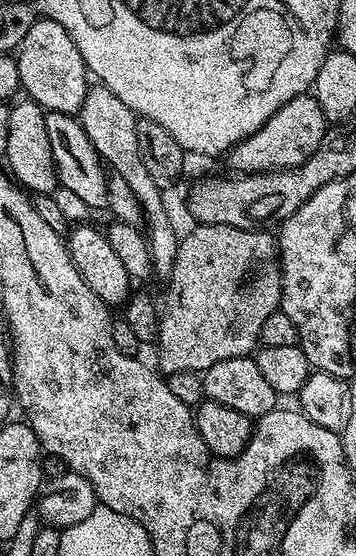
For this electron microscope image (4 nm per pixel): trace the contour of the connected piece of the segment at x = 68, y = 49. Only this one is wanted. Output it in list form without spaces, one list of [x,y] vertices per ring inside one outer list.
[[[45,17],[35,18],[32,29],[28,29],[28,33],[24,33],[24,41],[20,41],[16,58],[20,69],[21,90],[29,98],[42,106],[45,112],[77,116],[84,105],[88,72],[84,57],[80,57],[80,49],[76,49],[76,41],[72,41],[64,25]]]

